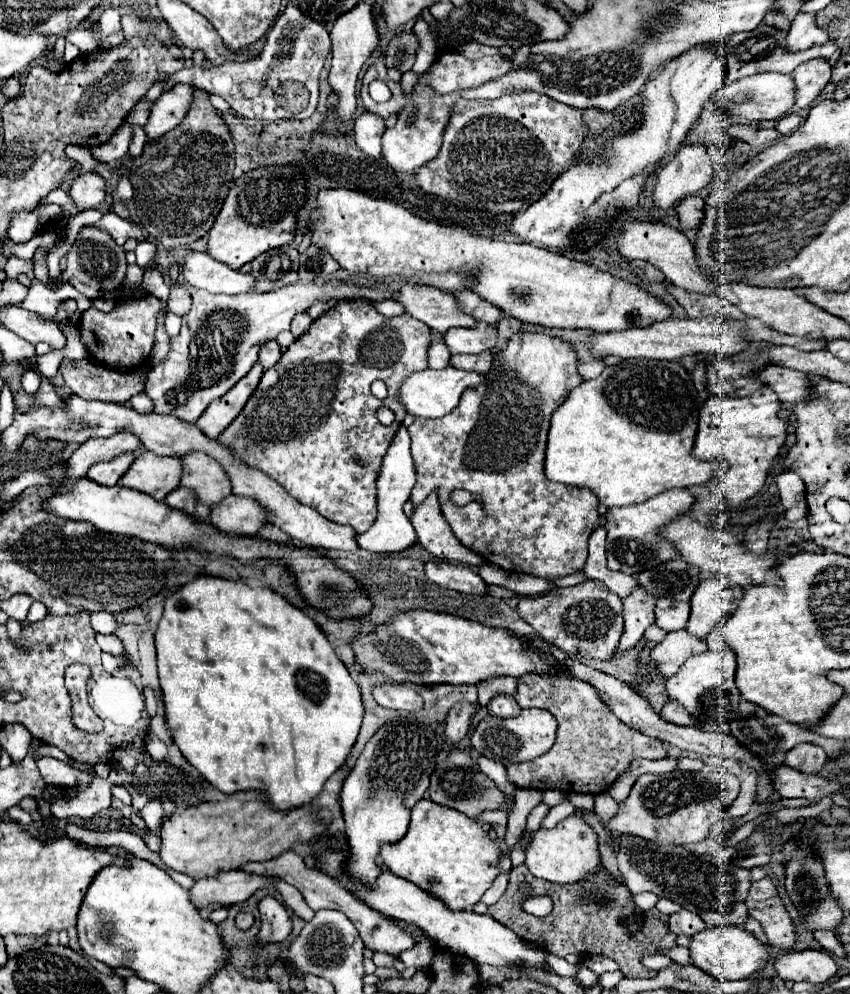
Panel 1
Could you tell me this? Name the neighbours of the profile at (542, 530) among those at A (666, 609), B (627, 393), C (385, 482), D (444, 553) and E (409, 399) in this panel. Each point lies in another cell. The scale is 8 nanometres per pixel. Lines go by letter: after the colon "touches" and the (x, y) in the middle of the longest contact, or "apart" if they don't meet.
A: apart
B: touches (546, 447)
C: touches (413, 462)
D: touches (449, 526)
E: touches (455, 406)

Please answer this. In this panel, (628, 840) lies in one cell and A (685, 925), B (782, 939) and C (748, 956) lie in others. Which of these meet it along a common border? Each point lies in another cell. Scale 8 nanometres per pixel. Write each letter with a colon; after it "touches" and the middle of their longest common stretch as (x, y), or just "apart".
A: touches (696, 914)
B: touches (746, 899)
C: touches (725, 924)

